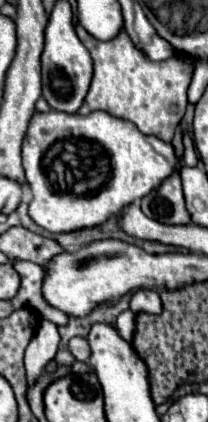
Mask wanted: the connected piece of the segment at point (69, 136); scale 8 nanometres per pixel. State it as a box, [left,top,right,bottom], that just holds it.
[22,110,178,234]

